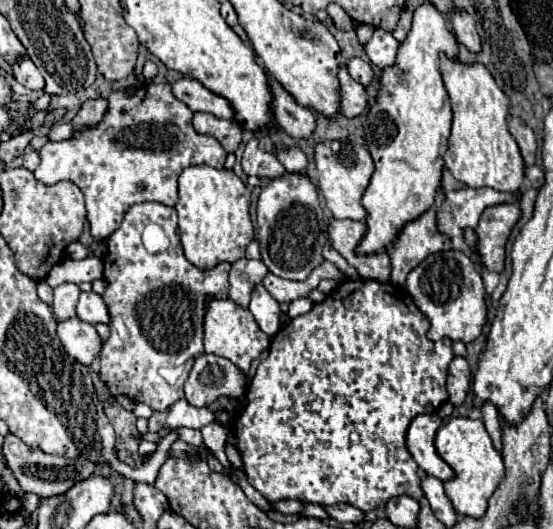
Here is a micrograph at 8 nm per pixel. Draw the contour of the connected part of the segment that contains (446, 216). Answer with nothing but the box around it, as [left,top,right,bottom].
[439,186,519,236]

